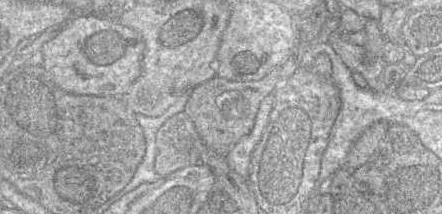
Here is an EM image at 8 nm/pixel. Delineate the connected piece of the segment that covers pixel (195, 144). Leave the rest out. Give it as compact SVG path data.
M184 111L163 123L157 132L155 142L154 169L162 177L199 164L205 145L195 124Z

